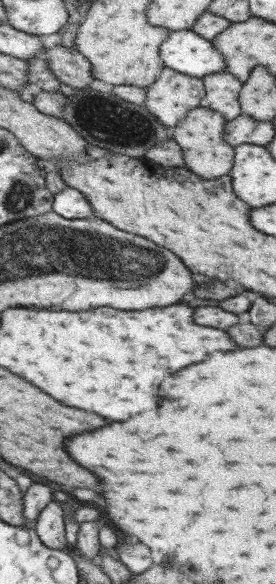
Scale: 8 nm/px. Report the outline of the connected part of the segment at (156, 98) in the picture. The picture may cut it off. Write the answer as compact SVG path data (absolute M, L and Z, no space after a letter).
M163 68L156 80L150 86L146 86L146 98L142 105L158 119L161 125L173 127L179 124L189 110L199 106L204 93L202 79Z

